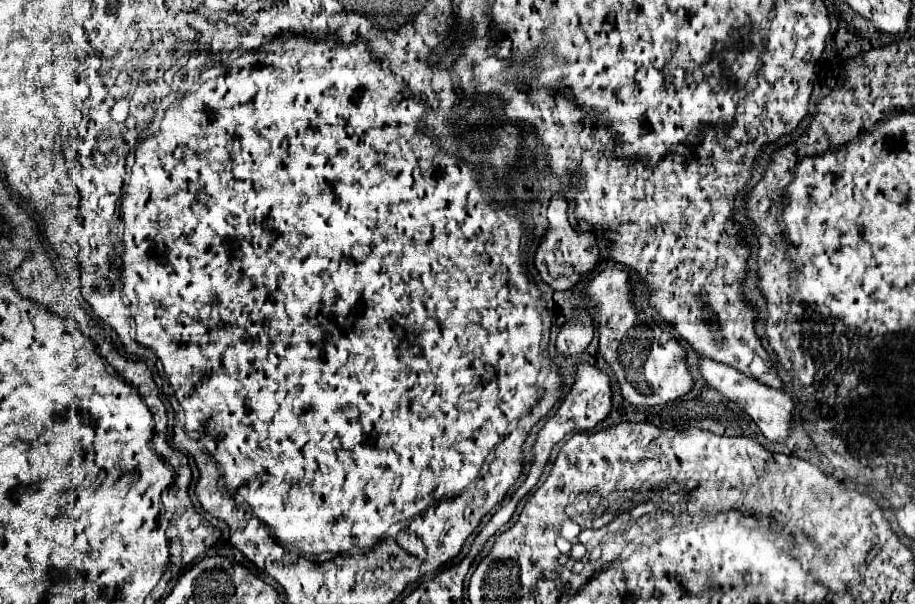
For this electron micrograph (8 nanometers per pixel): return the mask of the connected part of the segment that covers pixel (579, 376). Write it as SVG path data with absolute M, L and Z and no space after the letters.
M580 363L576 369L576 383L572 385L572 389L566 395L566 399L562 401L562 405L554 411L554 415L544 423L544 427L538 433L538 441L534 445L534 465L528 473L528 479L534 479L534 485L537 485L542 471L550 459L552 447L558 441L562 441L568 433L574 433L574 429L576 429L576 433L594 429L598 423L602 423L610 415L610 409L612 409L612 381L610 381L610 377L604 371L590 367L588 363Z

